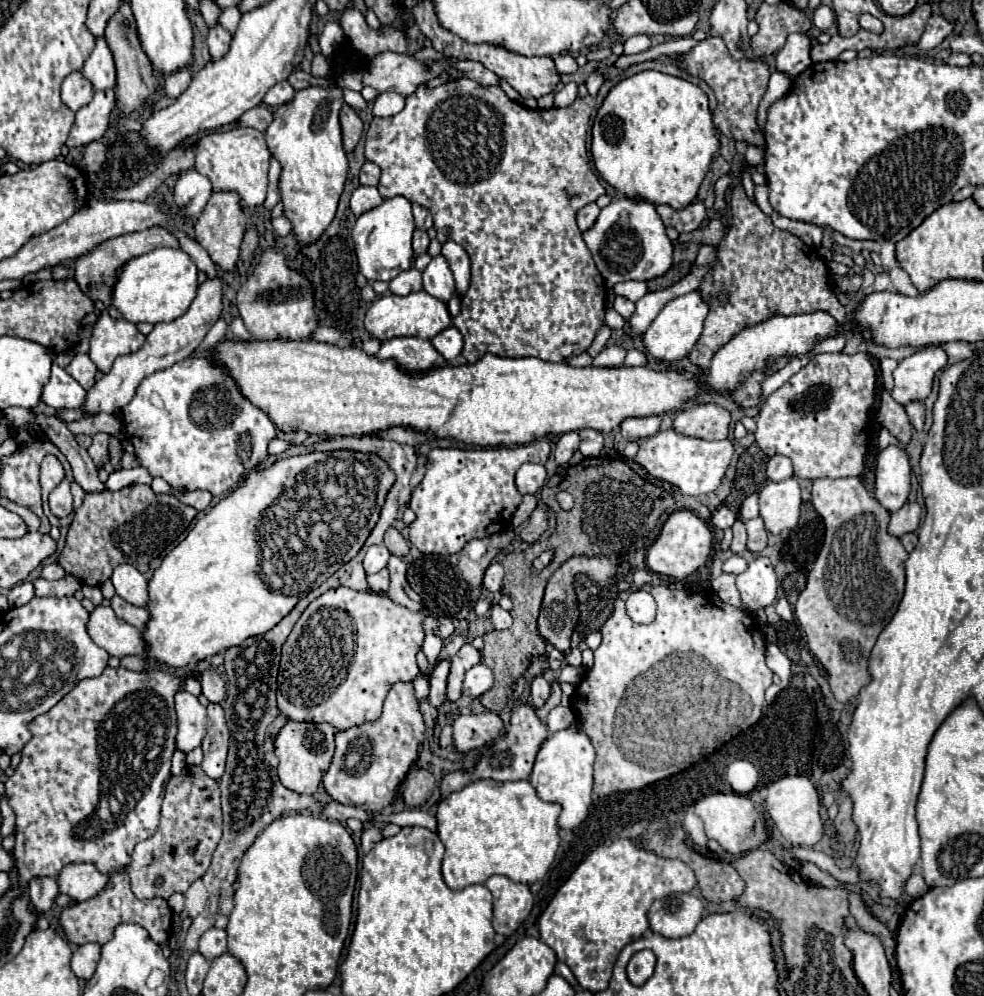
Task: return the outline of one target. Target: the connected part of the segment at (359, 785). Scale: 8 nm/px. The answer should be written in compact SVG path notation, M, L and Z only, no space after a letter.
M397 682L385 698L383 714L375 722L353 726L335 734L335 756L325 772L323 786L339 804L361 806L367 812L379 812L391 804L395 788L419 756L419 744L425 734L423 716L413 696L411 682Z

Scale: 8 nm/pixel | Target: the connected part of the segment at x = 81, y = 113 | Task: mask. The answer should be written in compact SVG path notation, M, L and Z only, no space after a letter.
M101 90L95 92L93 100L75 112L75 122L71 126L67 146L87 146L89 142L101 140L111 126L111 112L115 108L115 92Z

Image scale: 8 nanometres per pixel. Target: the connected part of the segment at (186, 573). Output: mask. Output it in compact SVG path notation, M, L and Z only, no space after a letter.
M351 450L299 454L277 460L269 468L247 474L229 496L225 496L201 520L197 520L189 536L181 544L177 544L163 558L161 566L153 572L149 580L147 602L147 608L151 610L151 620L143 630L143 638L149 644L149 660L161 662L169 668L197 664L199 660L211 658L225 648L239 646L249 636L269 632L303 598L303 594L285 594L285 590L271 590L265 578L259 574L261 546L257 530L261 530L265 510L269 510L269 506L273 506L273 502L277 502L281 494L289 494L289 490L301 490L301 514L305 514L301 516L301 542L309 542L309 546L313 546L313 566L317 566L317 582L323 584L363 548L367 536L379 520L381 508L393 482L395 472L381 456L373 452L365 454Z

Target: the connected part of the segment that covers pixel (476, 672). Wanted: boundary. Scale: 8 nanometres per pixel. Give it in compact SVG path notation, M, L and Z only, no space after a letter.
M477 664L465 674L463 696L481 698L491 690L491 686L493 686L493 672L485 664Z

